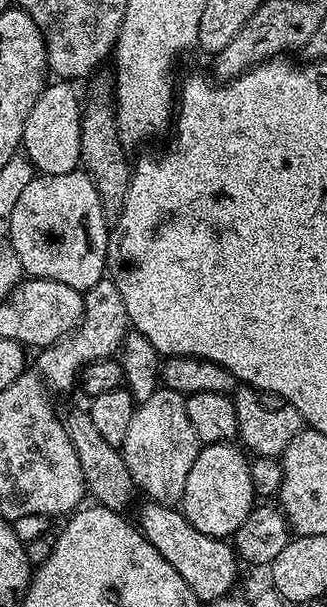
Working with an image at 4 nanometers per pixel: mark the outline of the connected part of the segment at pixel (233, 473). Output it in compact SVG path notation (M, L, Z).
M234 443L202 445L196 455L192 469L188 473L188 479L184 485L182 500L180 502L180 512L186 516L188 523L192 523L192 527L196 527L196 531L204 531L204 535L226 539L242 526L244 519L248 519L248 515L251 509L255 508L255 505L256 494L252 485L250 461L247 454Z

